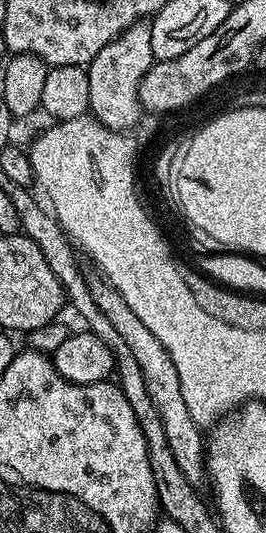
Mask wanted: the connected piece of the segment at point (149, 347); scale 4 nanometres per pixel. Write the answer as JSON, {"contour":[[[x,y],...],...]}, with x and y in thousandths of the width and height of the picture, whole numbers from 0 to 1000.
{"contour":[[[338,516],[323,527],[372,582],[406,595],[421,612],[436,614],[470,644],[481,644],[500,672],[526,685],[560,745],[571,747],[586,771],[602,771],[602,794],[617,794],[617,816],[632,816],[632,839],[647,839],[647,854],[673,871],[677,884],[692,884],[707,906],[737,914],[756,912],[756,902],[763,908],[778,901],[767,812],[722,786],[707,756],[692,756],[692,734],[677,734],[677,704],[662,704],[662,681],[647,681],[647,666],[617,651],[617,644],[602,644],[602,636],[586,636],[586,629],[571,629],[571,621],[556,621],[556,614],[541,614],[541,606],[526,606],[511,591],[496,591],[496,576],[466,568],[459,555],[414,537],[395,520]]]}

